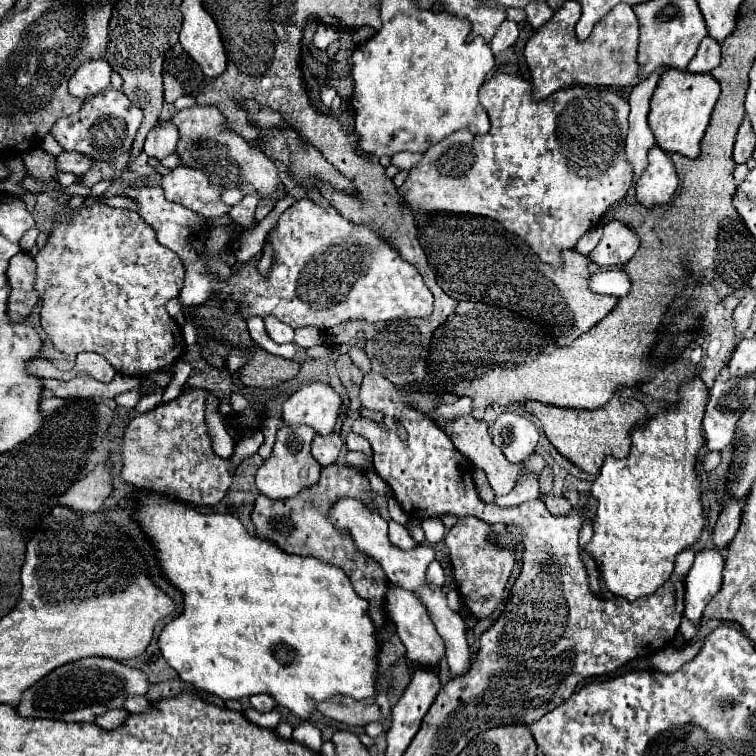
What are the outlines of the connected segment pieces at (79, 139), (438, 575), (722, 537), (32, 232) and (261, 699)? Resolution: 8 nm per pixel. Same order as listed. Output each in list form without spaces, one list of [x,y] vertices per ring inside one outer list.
[[[104,90],[102,94],[84,100],[82,108],[74,116],[60,118],[54,124],[52,134],[64,150],[76,150],[92,156],[94,160],[104,160],[108,152],[128,152],[132,148],[140,122],[140,108],[136,108],[122,90]]]
[[[432,562],[430,566],[428,566],[428,582],[430,584],[434,584],[434,586],[442,586],[444,584],[444,568],[440,566],[440,562]]]
[[[730,498],[722,508],[718,522],[714,526],[714,544],[718,550],[724,550],[728,542],[732,542],[732,538],[736,536],[740,526],[740,510],[742,510],[742,504],[736,498]]]
[[[32,226],[30,230],[26,230],[24,232],[24,236],[20,238],[20,246],[22,246],[22,250],[30,250],[34,244],[36,244],[36,238],[38,238],[38,228],[36,226]]]
[[[256,694],[256,696],[250,696],[250,702],[252,702],[252,706],[254,706],[256,710],[260,710],[260,712],[274,710],[274,708],[278,706],[276,700],[274,700],[272,696],[268,696],[268,694]]]

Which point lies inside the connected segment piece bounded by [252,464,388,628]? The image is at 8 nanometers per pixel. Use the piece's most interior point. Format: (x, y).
(300, 524)

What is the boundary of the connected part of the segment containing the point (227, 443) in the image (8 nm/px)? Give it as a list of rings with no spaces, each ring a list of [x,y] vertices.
[[[208,394],[208,404],[206,404],[206,420],[208,430],[212,438],[214,452],[222,458],[228,458],[233,453],[234,440],[226,432],[220,414],[218,414],[218,398],[214,394]]]

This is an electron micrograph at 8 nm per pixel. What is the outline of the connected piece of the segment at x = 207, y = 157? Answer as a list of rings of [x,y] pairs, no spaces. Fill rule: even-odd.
[[[194,106],[186,110],[178,110],[172,116],[180,132],[180,140],[176,144],[176,154],[184,166],[202,170],[210,182],[224,188],[242,188],[244,194],[260,192],[260,196],[274,196],[276,200],[286,196],[286,190],[280,188],[280,178],[276,172],[276,164],[258,148],[248,144],[238,132],[226,128],[226,118],[218,108],[210,106]]]

